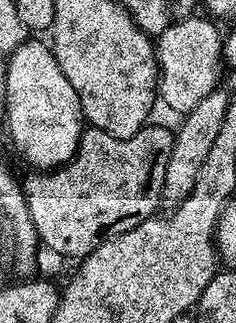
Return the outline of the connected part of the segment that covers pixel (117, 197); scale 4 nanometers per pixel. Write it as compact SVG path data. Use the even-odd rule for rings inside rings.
M149 123L144 128L138 130L134 135L129 137L115 137L101 129L91 127L85 128L84 133L80 137L80 145L74 154L65 165L59 165L57 169L47 171L32 171L29 172L28 178L23 178L24 196L28 198L28 207L32 210L32 219L36 222L36 228L39 236L42 238L42 245L48 249L53 249L60 257L76 257L75 259L83 259L91 255L110 237L117 237L126 231L134 231L134 227L138 227L138 223L146 223L146 219L157 216L159 205L162 205L162 194L164 191L164 180L166 179L166 167L170 159L170 151L174 147L175 132L170 128L167 129L164 125L155 125Z

